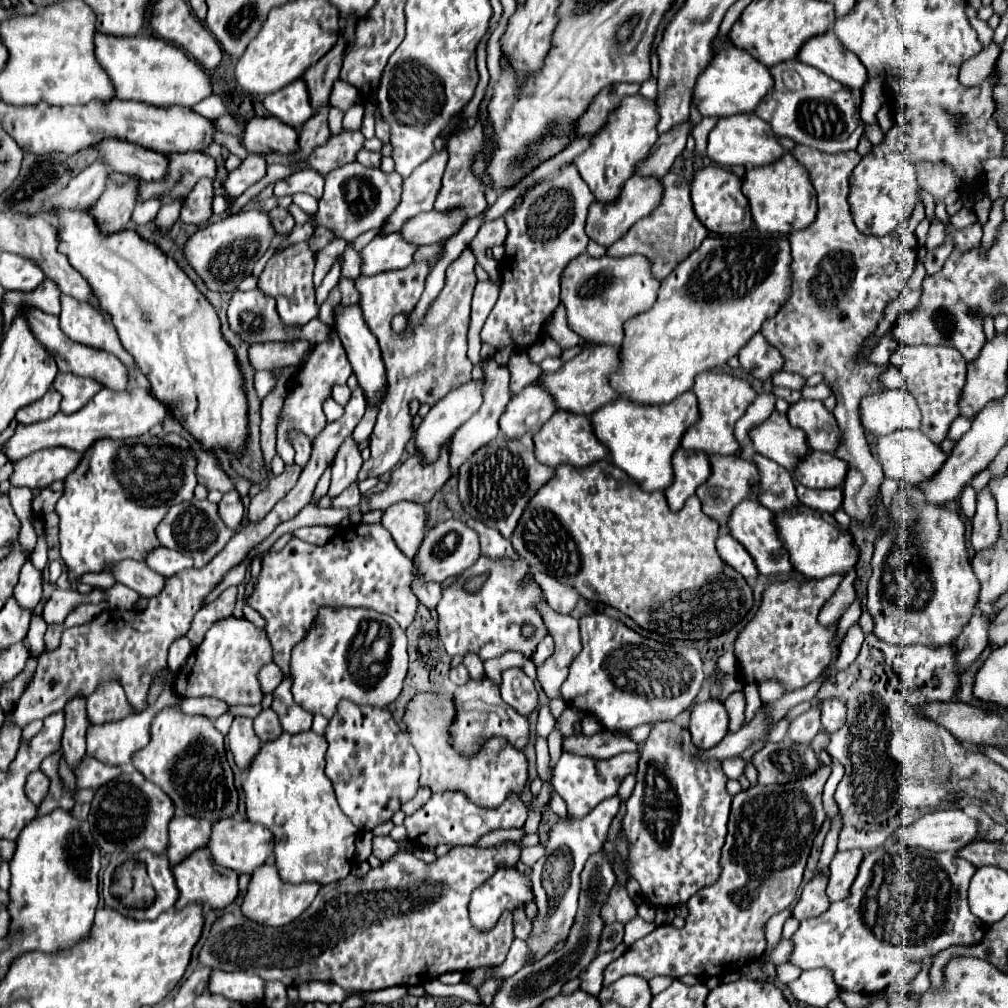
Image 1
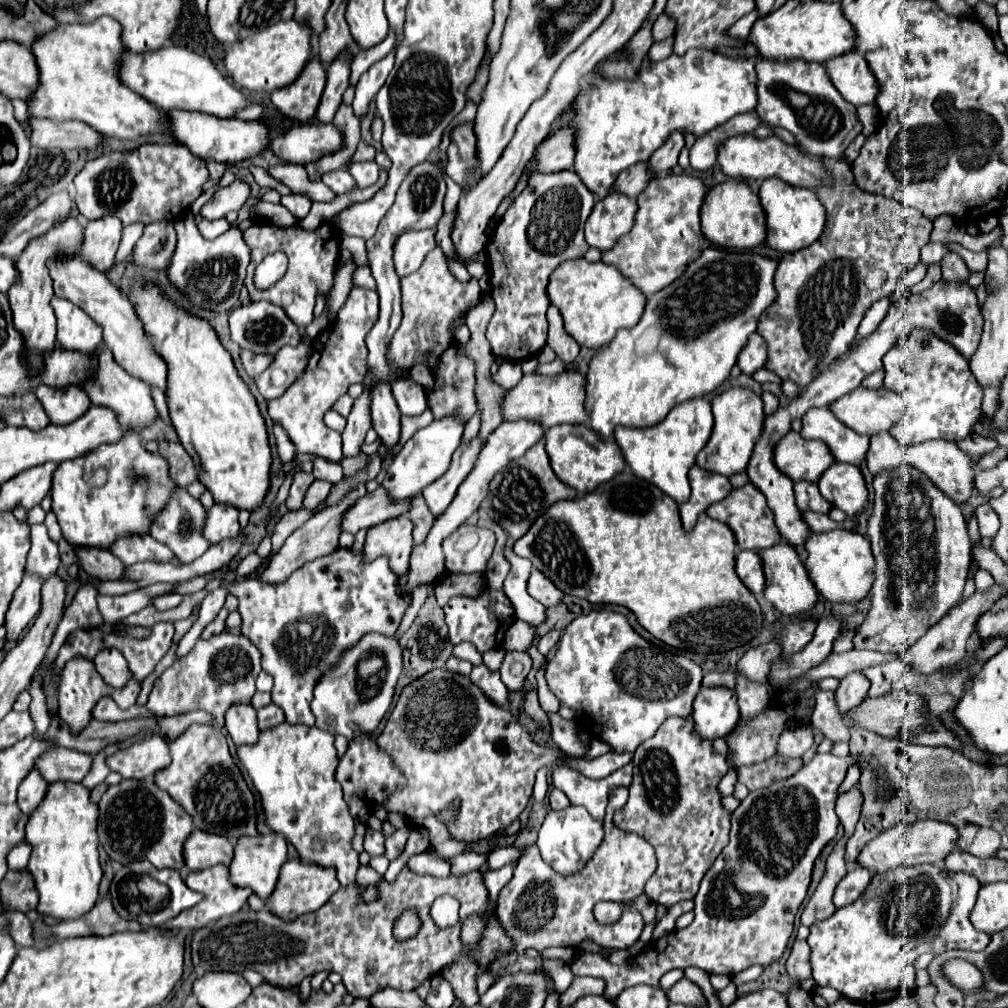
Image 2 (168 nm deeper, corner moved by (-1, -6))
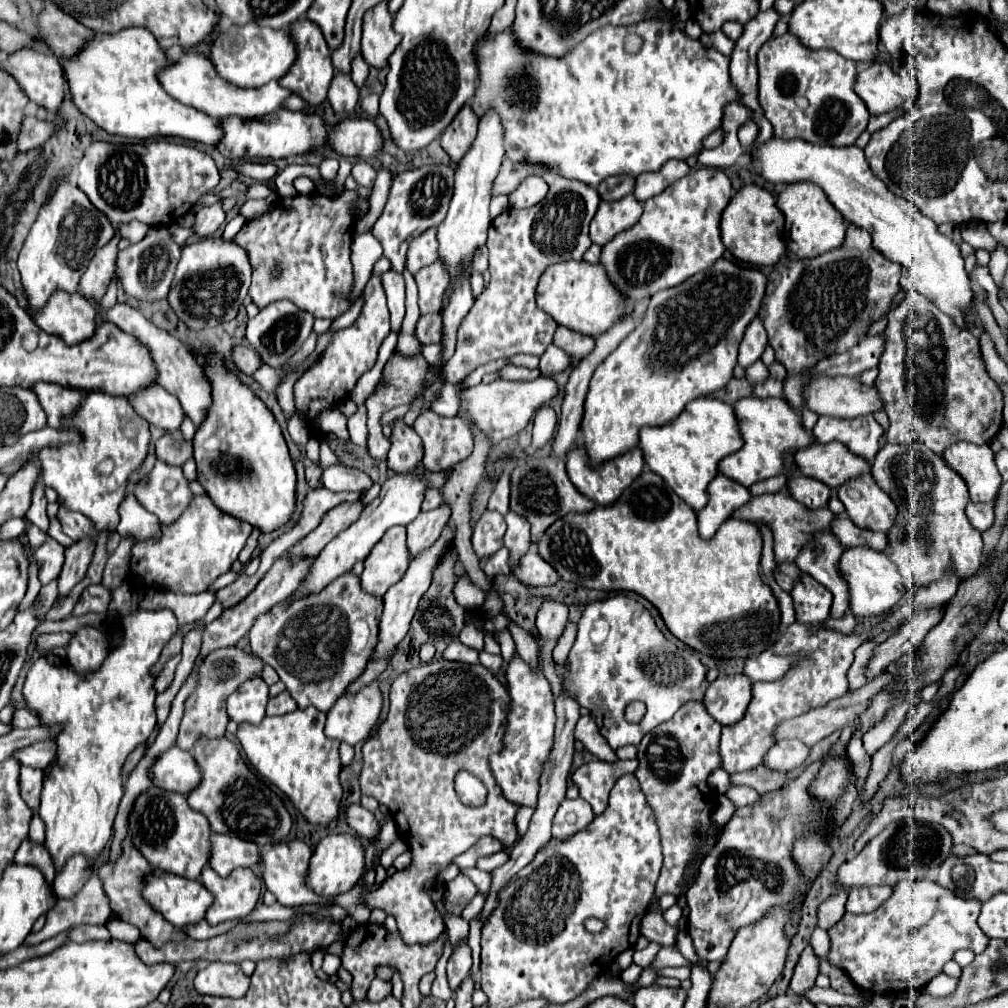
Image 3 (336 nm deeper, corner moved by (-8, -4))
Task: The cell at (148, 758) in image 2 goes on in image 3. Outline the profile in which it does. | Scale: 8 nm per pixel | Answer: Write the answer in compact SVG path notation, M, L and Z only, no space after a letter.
M172 746L152 762L150 780L164 790L186 796L200 782L200 770L192 758L192 752Z

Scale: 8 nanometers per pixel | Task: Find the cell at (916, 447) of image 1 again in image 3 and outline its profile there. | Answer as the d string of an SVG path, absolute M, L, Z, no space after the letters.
M956 442L942 452L942 458L950 468L958 470L968 486L972 502L992 502L996 498L1002 478L988 444L974 446L970 442Z

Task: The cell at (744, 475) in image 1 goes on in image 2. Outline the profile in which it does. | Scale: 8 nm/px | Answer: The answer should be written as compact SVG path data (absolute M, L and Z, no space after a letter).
M747 484L739 490L733 490L731 496L727 500L723 500L723 504L713 504L707 510L707 516L731 526L741 550L765 550L765 548L777 546L781 542L781 534L775 526L773 512L767 506L765 496L753 484Z

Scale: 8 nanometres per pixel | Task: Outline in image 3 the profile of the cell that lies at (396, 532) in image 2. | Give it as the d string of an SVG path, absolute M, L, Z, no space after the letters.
M394 526L386 530L384 538L374 546L364 560L364 572L360 576L362 588L370 594L384 596L394 586L410 564L410 552L406 550L406 526Z

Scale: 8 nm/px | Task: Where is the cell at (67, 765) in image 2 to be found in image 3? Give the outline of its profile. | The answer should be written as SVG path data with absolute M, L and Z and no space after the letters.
M36 742L24 750L18 750L14 754L14 758L18 758L18 762L22 766L30 766L30 768L40 768L46 770L52 760L56 756L56 744L54 742Z

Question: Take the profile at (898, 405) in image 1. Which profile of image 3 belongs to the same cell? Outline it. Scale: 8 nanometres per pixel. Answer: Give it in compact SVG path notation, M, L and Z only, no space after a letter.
M818 378L806 386L806 408L816 414L836 416L836 418L858 418L882 410L882 398L878 398L876 386L866 386L858 378Z

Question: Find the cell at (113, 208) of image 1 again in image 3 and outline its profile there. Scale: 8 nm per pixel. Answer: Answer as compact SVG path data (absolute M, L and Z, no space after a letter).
M116 228L114 238L104 248L98 248L94 258L90 260L90 266L80 280L80 292L88 300L92 300L92 298L98 300L106 294L106 288L116 272L116 254L118 254L120 238L122 238L120 230Z

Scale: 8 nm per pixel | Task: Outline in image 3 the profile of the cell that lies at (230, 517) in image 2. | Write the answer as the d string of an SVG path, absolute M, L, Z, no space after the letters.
M194 496L192 504L186 508L186 512L180 516L180 520L172 526L162 526L162 538L158 542L138 542L132 548L132 560L130 560L130 574L134 586L150 586L156 590L172 590L182 594L200 594L206 590L210 582L214 582L220 574L228 572L232 564L238 560L240 550L246 546L246 540L252 532L252 526L248 522L238 522L232 514L224 514L210 502L210 496Z

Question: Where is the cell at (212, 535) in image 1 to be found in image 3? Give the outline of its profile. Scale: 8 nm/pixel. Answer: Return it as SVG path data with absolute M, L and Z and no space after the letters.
M158 460L146 482L136 484L134 496L150 514L158 516L162 526L168 526L182 516L182 510L190 506L194 494L178 466L168 466Z

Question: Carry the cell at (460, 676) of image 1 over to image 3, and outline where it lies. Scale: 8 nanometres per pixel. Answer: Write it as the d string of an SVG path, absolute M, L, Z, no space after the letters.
M458 640L448 644L448 648L444 650L444 658L446 660L456 660L456 662L466 662L466 664L474 664L478 662L478 652L460 644Z

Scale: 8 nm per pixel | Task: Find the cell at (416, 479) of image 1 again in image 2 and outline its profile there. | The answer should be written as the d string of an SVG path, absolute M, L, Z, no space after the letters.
M377 488L375 492L367 492L365 496L361 496L353 506L345 510L341 532L357 534L363 528L369 530L371 526L381 524L389 518L397 518L403 512L407 512L407 504L395 504L395 508L391 508L391 504L383 500L383 488Z

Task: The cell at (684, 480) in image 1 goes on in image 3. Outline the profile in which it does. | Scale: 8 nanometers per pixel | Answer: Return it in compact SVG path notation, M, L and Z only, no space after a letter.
M718 474L710 480L708 486L708 504L698 510L698 532L702 538L712 538L712 534L718 530L718 526L730 518L730 514L744 506L750 500L750 494L746 486L726 478L724 474Z

